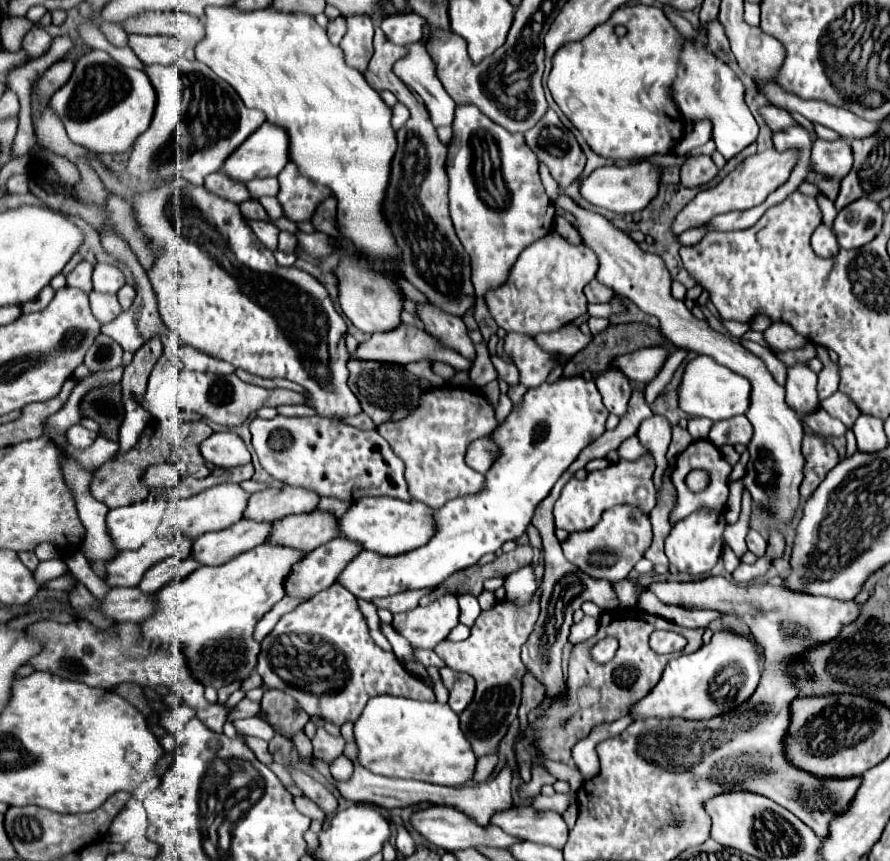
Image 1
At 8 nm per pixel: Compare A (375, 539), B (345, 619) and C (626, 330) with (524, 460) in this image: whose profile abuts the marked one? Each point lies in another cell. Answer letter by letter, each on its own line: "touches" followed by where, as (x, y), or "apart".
A: touches (408, 550)
B: touches (346, 589)
C: touches (573, 376)

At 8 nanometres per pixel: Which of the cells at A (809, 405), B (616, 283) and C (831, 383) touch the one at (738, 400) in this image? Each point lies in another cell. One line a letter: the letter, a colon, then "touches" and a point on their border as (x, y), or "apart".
A: apart
B: touches (736, 373)
C: apart

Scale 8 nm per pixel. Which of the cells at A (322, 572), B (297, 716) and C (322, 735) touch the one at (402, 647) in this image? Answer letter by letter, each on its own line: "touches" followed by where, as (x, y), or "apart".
A: apart
B: apart
C: apart

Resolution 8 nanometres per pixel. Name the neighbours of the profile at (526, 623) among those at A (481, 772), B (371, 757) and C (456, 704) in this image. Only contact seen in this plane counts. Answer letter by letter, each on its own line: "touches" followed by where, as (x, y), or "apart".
A: touches (487, 755)
B: touches (466, 738)
C: touches (474, 681)

